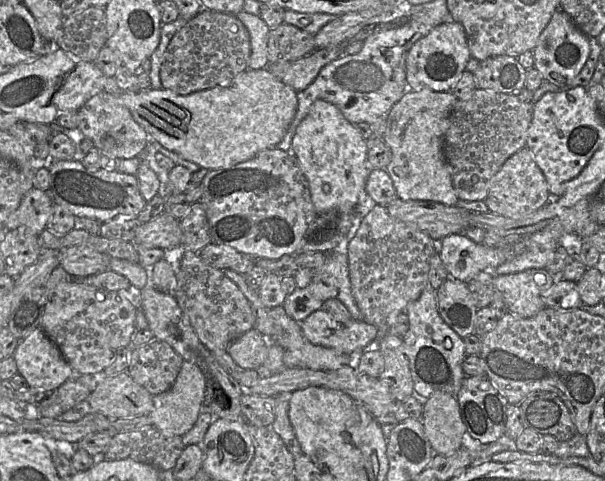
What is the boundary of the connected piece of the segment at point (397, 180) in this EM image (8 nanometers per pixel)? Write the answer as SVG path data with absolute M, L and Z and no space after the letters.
M419 89L405 94L388 113L383 141L392 152L392 160L385 170L399 199L456 206L459 198L453 187L451 167L443 153L443 138L455 105L456 97L451 92Z

